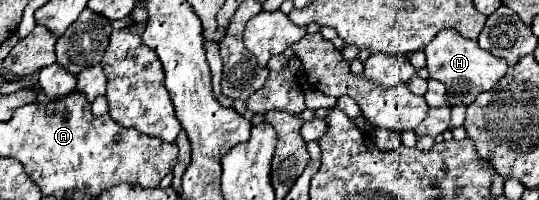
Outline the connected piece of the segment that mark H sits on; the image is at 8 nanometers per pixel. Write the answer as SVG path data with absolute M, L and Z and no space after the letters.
M453 29L441 31L423 51L427 57L429 77L447 85L448 99L452 106L471 105L479 93L489 91L507 71L507 61L493 57L489 51L481 49L477 41L469 41Z

